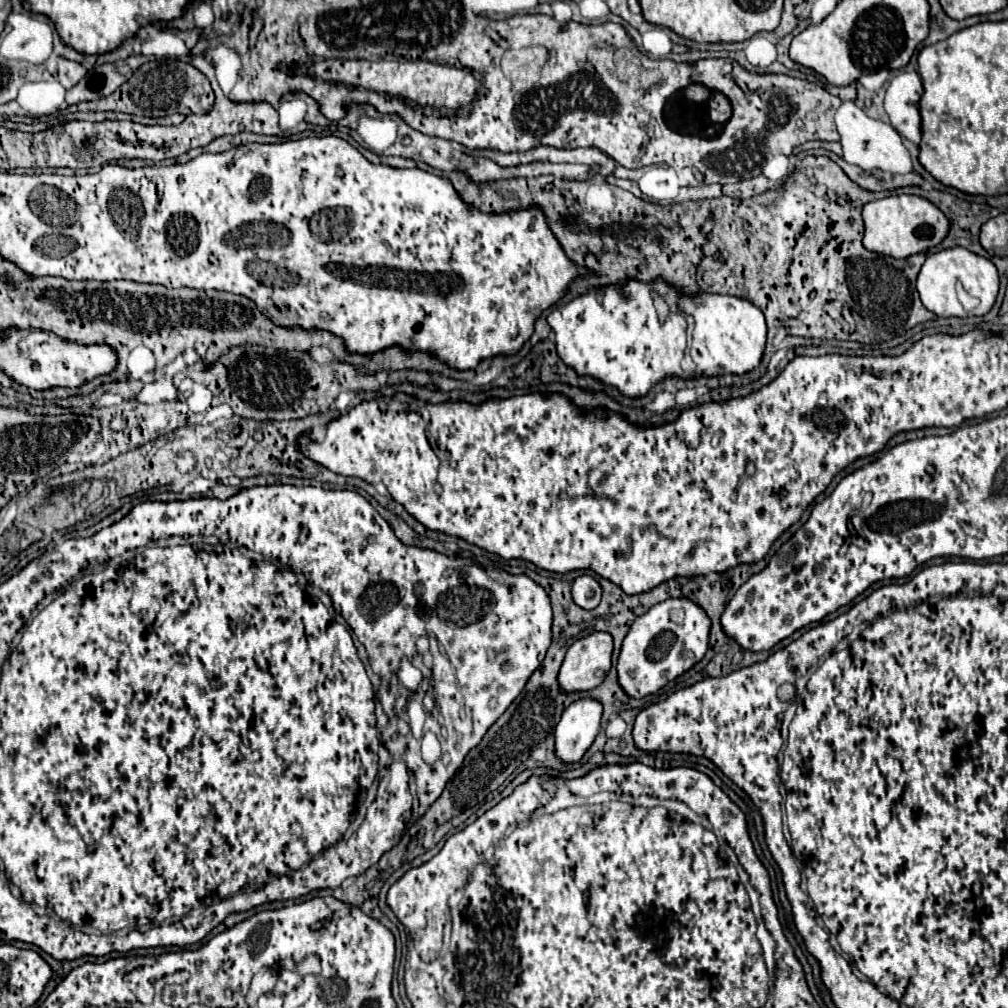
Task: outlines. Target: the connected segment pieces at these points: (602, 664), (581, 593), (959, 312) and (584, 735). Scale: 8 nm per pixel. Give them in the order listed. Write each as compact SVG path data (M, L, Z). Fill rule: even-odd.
M593 631L587 637L577 639L561 665L559 685L563 691L589 691L603 683L611 669L613 639L609 633Z
M581 575L573 581L573 601L583 609L595 609L601 601L601 585L595 577Z
M953 247L953 249L937 251L927 257L927 261L923 263L919 277L917 277L917 291L919 291L923 305L929 311L933 311L935 315L941 315L941 317L985 315L991 311L991 307L995 303L995 297L999 291L999 275L997 275L997 267L989 259L975 255L965 247ZM957 283L961 283L969 295L973 295L981 301L981 305L975 311L965 313L961 303L957 301L957 291L955 291Z
M593 697L577 699L565 709L555 729L555 751L559 759L577 763L585 755L599 733L601 713L603 705Z

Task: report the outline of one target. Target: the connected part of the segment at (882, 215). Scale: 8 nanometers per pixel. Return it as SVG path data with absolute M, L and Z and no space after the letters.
M893 195L879 201L871 201L863 207L865 237L863 245L869 251L889 255L895 259L905 259L915 253L925 253L927 249L939 245L949 233L949 219L931 201L917 195Z

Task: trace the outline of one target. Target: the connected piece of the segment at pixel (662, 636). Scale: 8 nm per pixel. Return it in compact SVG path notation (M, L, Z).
M667 599L653 605L647 613L635 619L623 641L617 671L625 693L641 699L689 671L705 657L709 649L709 631L711 619L707 619L707 613L689 599Z

